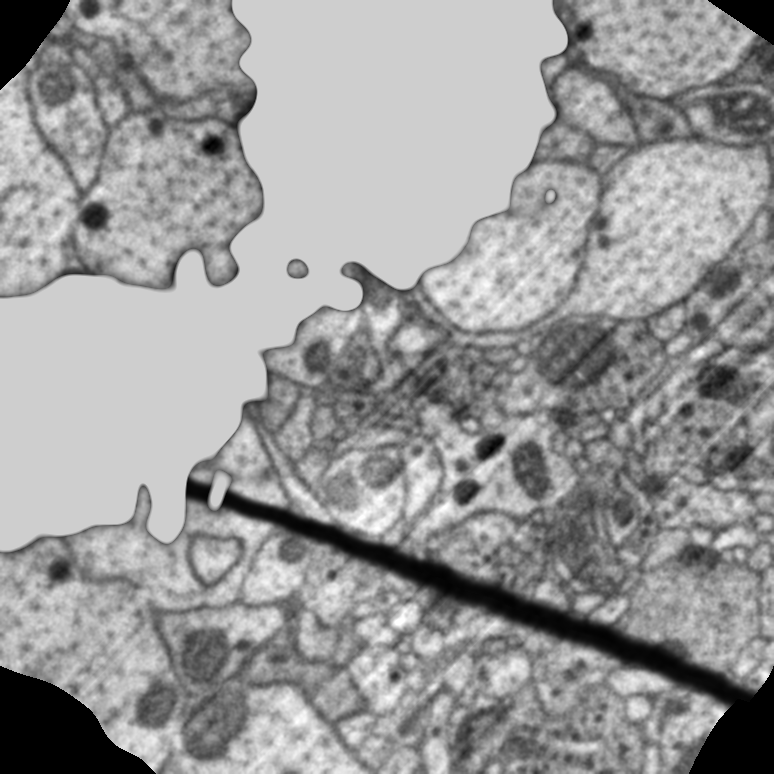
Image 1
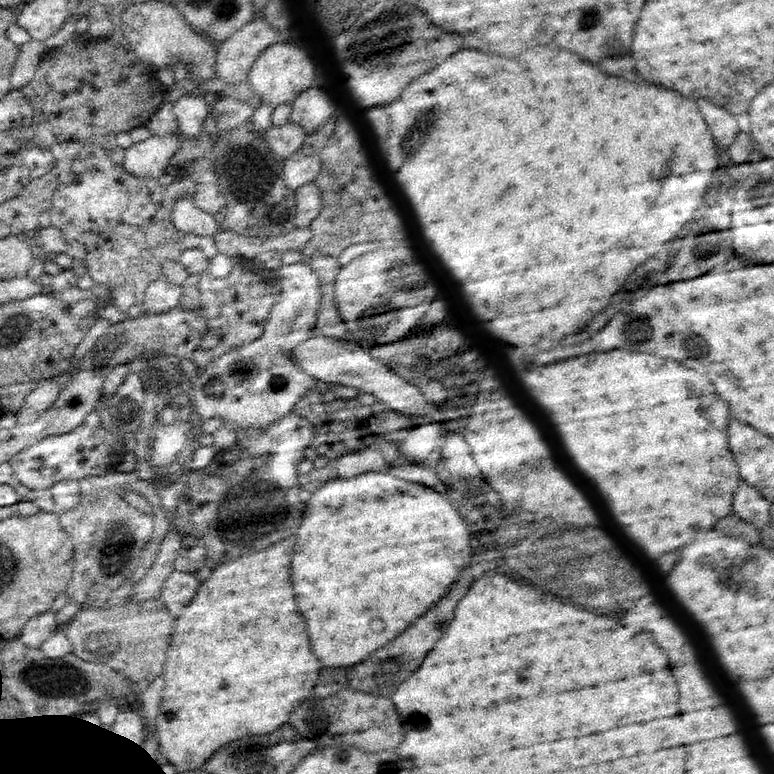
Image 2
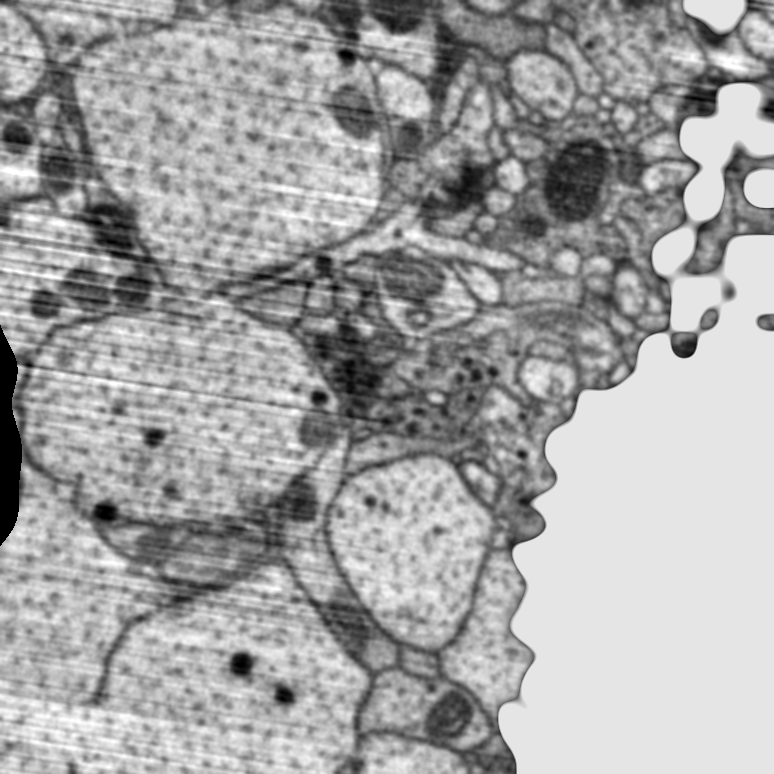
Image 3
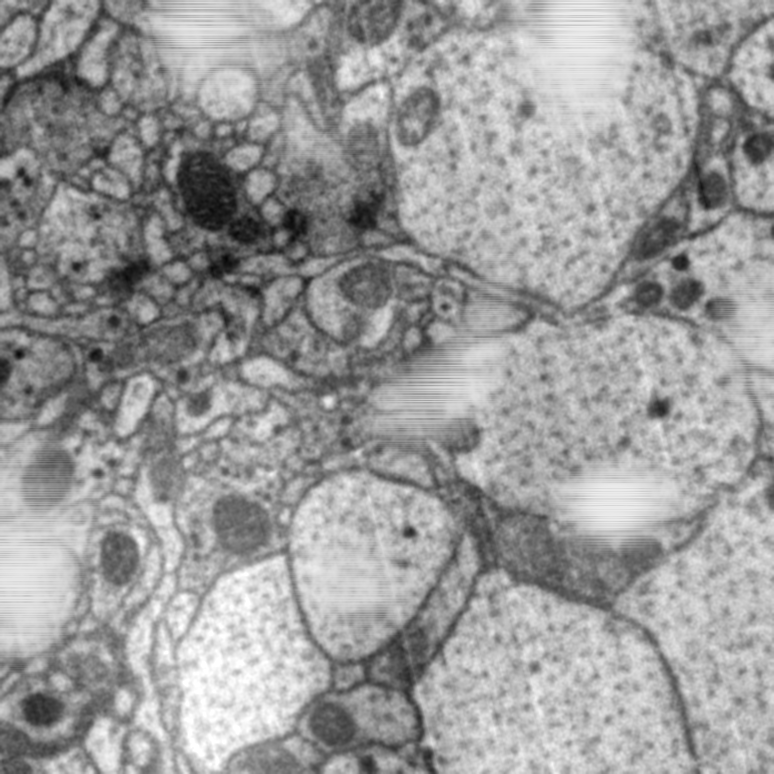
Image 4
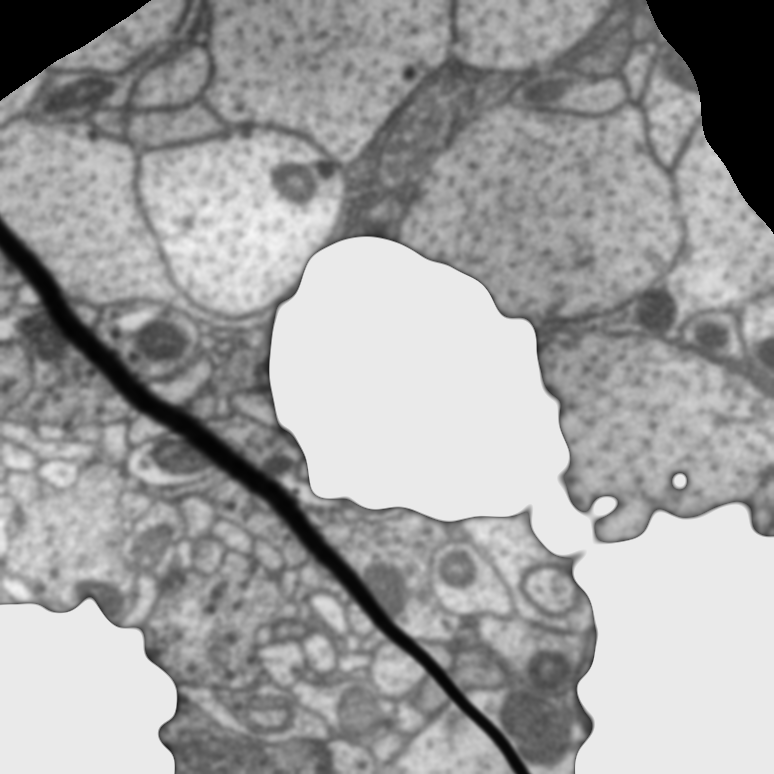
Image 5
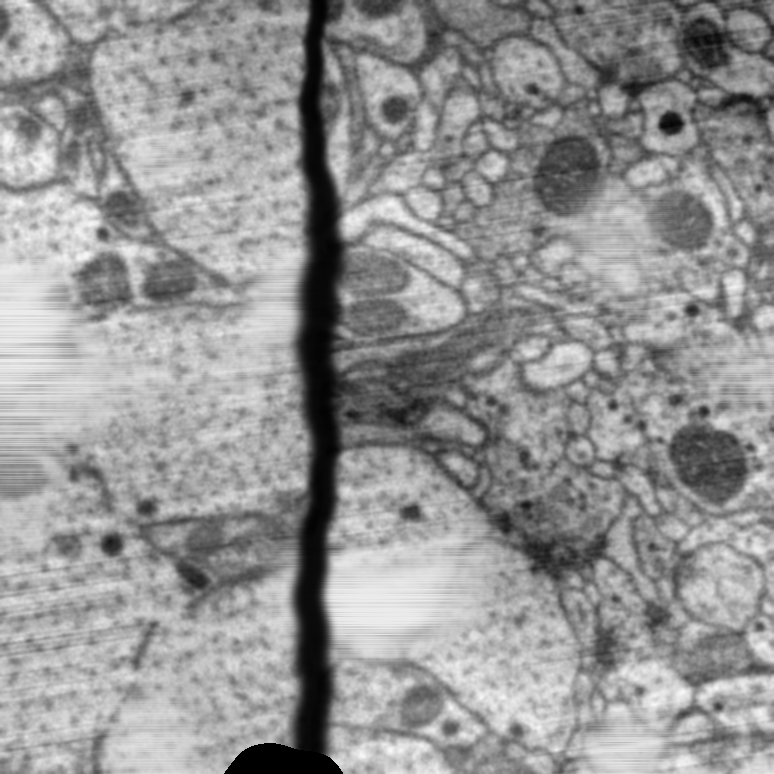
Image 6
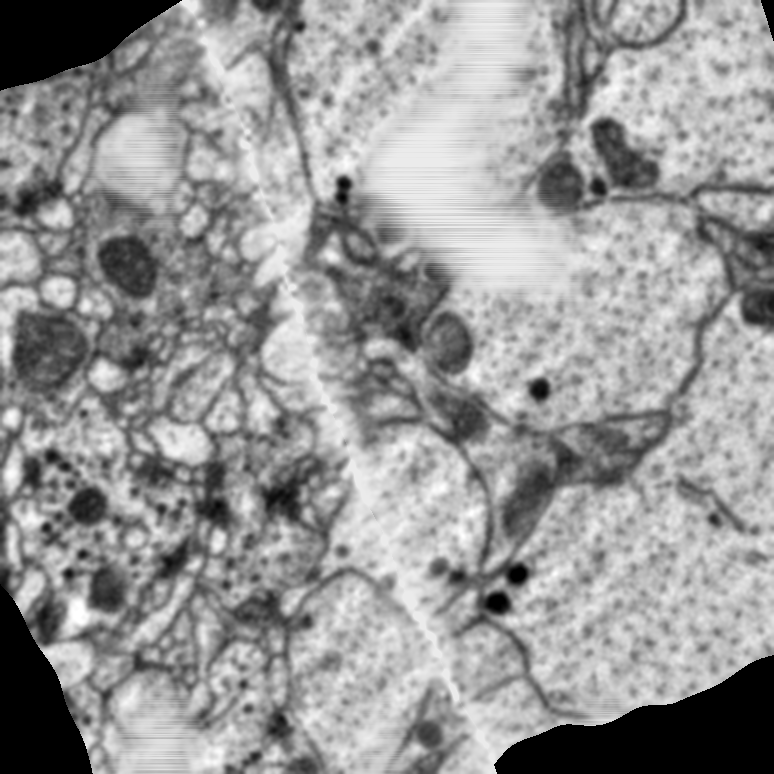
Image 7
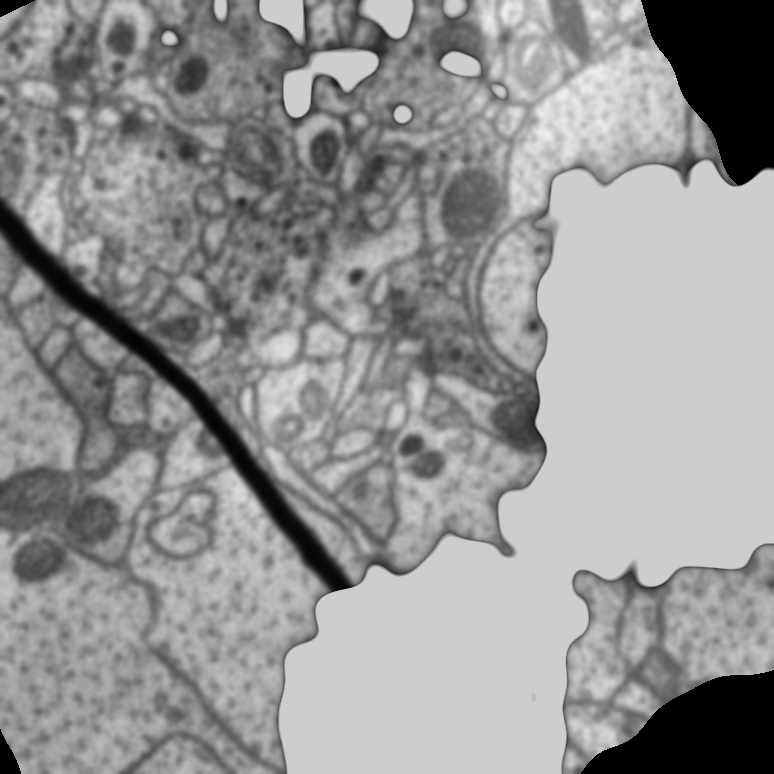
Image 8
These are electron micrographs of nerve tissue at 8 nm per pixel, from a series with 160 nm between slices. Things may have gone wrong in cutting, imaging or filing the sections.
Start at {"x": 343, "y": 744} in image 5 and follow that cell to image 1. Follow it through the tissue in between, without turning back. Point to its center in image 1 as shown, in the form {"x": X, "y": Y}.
{"x": 395, "y": 773}

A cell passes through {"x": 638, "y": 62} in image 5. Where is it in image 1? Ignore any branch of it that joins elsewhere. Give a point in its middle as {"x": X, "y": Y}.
{"x": 111, "y": 96}

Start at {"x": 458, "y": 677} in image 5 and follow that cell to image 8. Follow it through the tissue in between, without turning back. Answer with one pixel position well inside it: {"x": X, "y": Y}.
{"x": 90, "y": 389}

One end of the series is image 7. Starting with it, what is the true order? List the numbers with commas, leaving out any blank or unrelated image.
7, 6, 3, 4, 2, 1, 8, 5

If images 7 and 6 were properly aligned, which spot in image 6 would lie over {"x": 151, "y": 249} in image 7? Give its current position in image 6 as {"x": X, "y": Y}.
{"x": 539, "y": 161}

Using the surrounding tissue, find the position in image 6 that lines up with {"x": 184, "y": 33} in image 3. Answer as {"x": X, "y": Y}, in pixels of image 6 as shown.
{"x": 207, "y": 33}

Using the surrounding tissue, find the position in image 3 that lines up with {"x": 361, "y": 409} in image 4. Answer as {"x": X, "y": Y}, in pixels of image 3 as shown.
{"x": 412, "y": 409}

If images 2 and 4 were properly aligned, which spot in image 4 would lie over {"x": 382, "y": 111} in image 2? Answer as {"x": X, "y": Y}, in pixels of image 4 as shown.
{"x": 385, "y": 95}

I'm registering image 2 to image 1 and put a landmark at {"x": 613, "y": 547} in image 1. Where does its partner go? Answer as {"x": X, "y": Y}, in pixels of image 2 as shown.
{"x": 125, "y": 385}

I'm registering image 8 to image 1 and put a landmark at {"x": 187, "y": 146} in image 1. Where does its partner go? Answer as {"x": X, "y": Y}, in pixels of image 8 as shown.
{"x": 594, "y": 629}

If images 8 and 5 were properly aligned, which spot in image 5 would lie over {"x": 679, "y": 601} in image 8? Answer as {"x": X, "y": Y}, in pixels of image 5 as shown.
{"x": 544, "y": 65}

